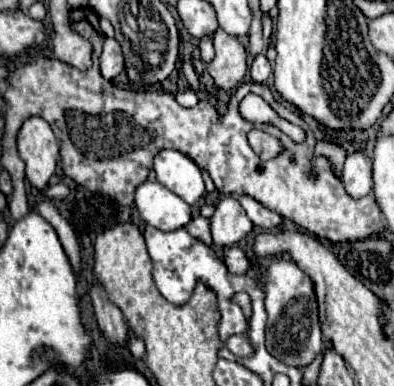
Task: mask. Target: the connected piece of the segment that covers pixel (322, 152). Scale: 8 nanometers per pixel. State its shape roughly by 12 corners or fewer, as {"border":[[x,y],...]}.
{"border":[[332,142],[316,144],[314,156],[326,156],[342,178],[346,148]]}

